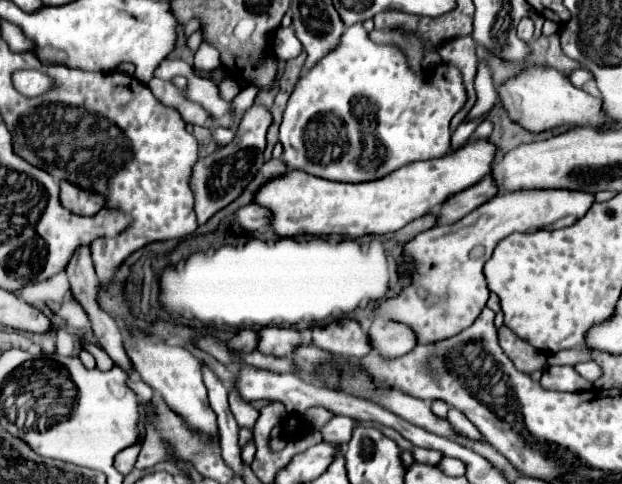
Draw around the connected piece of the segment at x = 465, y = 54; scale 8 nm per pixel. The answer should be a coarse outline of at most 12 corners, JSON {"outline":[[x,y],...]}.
{"outline":[[470,36],[446,42],[440,48],[444,64],[460,70],[466,96],[454,118],[454,128],[476,100],[476,44]]}

